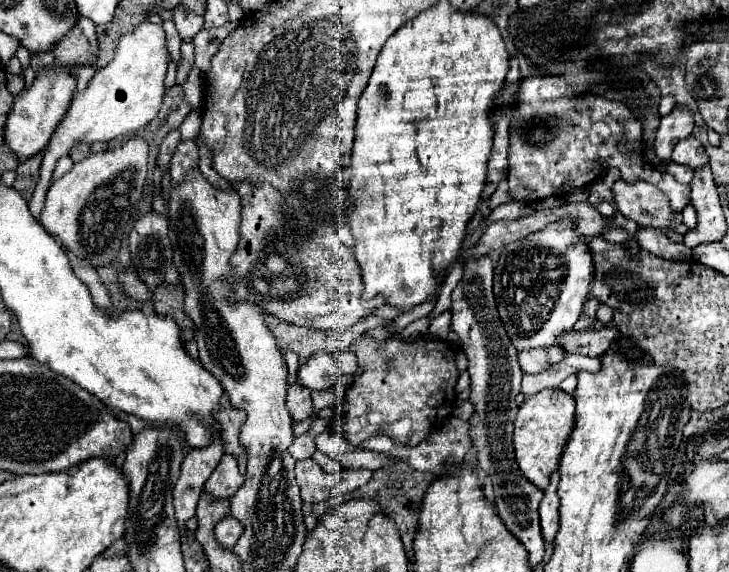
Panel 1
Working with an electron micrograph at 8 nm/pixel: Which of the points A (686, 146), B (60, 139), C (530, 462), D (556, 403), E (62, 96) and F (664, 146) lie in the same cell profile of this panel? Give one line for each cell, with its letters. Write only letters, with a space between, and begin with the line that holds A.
A
B
C D
E
F

